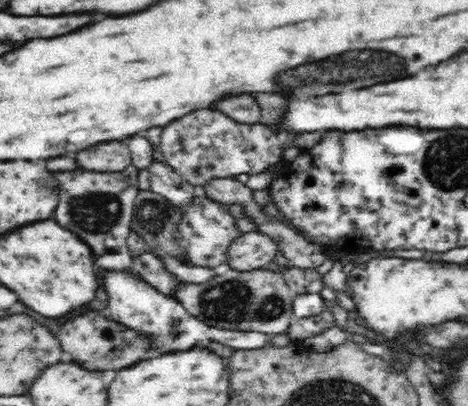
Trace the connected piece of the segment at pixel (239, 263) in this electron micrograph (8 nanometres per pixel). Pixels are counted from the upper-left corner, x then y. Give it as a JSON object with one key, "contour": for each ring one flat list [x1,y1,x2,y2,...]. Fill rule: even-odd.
{"contour":[[244,232,232,239,226,249,226,268,236,271,252,271,262,269,271,263,279,251,272,238,260,232]]}

